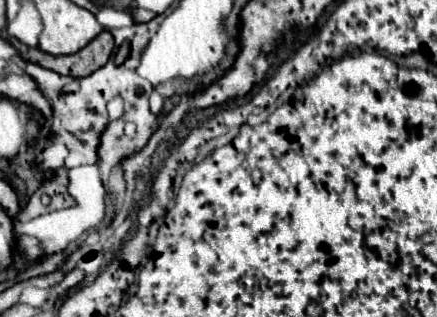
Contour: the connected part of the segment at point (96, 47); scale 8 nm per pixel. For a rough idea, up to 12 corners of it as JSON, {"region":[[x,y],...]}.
{"region":[[103,32],[69,56],[19,46],[23,58],[65,76],[81,78],[105,64],[113,50]]}

